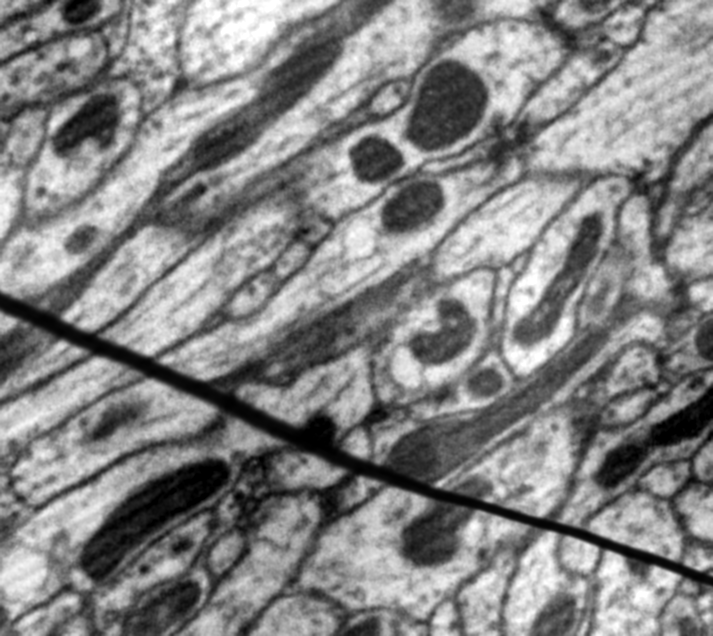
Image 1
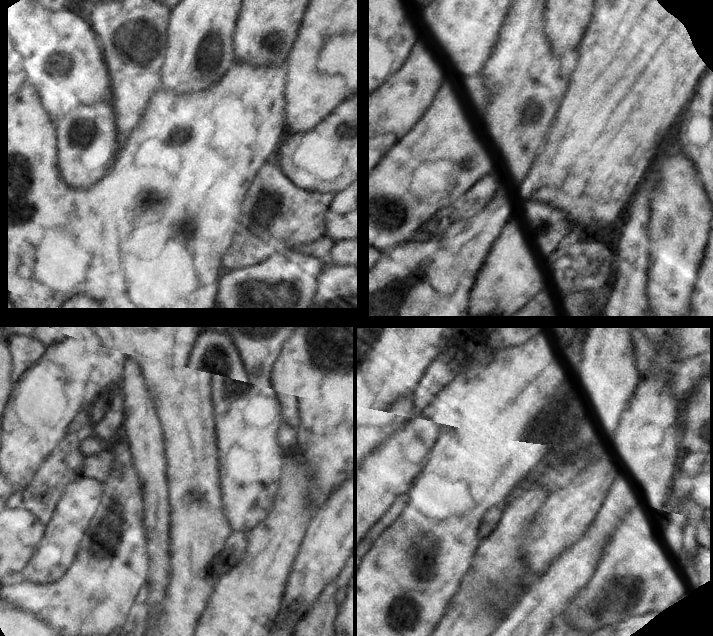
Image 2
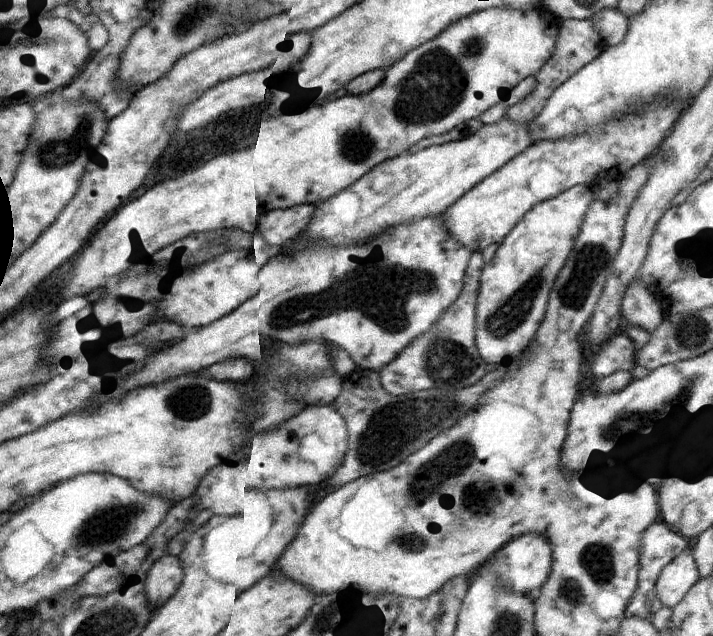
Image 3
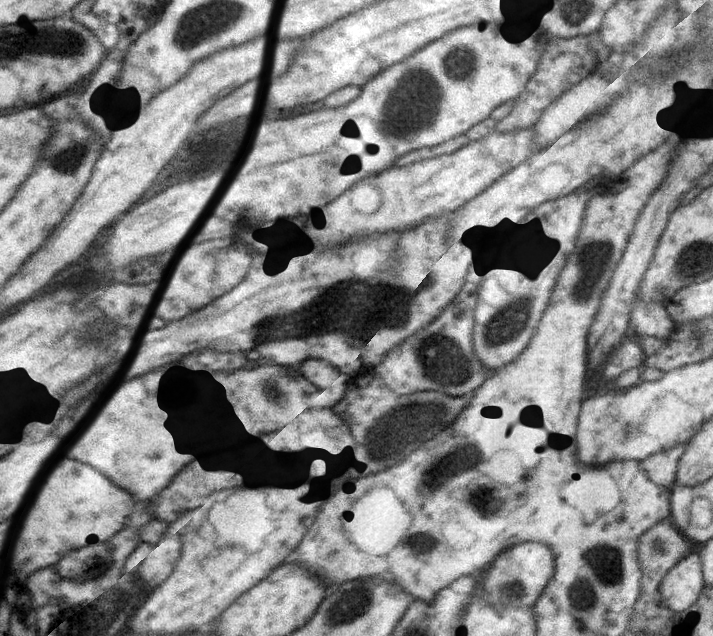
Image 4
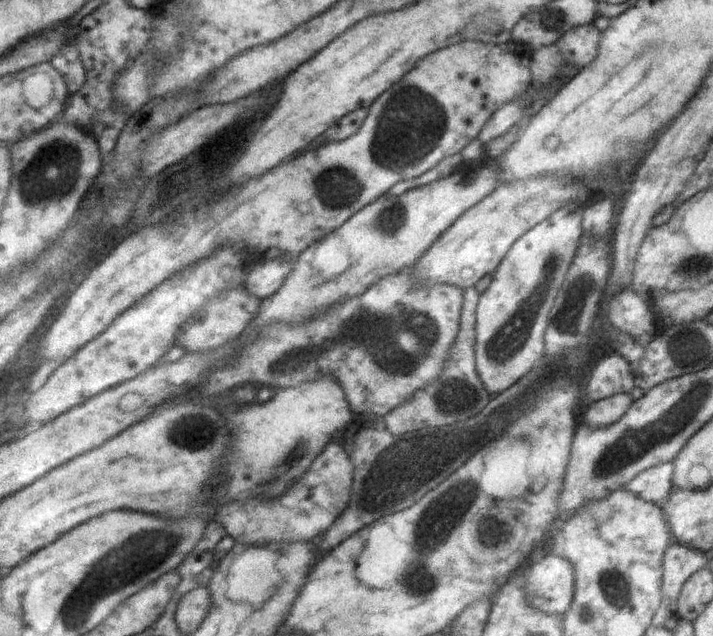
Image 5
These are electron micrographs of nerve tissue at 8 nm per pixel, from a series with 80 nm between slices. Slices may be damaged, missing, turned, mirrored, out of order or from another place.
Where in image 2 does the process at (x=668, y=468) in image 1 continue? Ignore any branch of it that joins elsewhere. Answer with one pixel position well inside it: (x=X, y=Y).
(x=25, y=350)

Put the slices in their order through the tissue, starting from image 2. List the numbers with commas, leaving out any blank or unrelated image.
2, 4, 3, 5, 1

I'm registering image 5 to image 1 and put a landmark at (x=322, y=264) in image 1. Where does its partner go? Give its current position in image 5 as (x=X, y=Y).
(x=288, y=290)

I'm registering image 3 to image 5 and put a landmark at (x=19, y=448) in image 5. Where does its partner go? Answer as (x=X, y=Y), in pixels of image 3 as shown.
(x=8, y=402)

